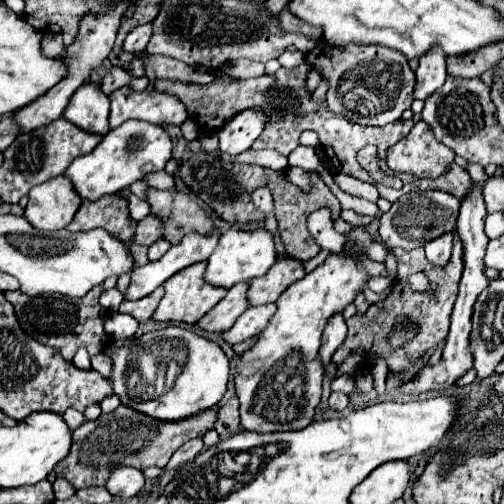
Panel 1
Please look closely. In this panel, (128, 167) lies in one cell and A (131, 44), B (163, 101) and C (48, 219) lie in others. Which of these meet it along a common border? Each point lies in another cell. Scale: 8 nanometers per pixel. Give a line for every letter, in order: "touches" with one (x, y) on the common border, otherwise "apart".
A: apart
B: touches (137, 119)
C: touches (74, 187)

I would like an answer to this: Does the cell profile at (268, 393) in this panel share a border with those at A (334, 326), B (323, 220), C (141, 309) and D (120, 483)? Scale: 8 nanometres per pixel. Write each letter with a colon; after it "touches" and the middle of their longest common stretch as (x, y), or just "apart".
A: touches (321, 339)
B: touches (339, 251)
C: apart
D: apart

